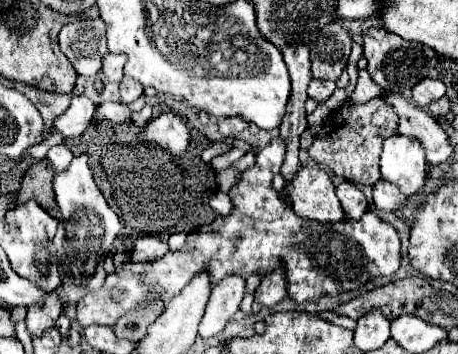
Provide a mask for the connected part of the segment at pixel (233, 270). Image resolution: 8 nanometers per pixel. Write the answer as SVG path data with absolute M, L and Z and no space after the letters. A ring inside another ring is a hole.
M281 137L273 139L255 157L255 165L239 173L235 187L231 187L229 197L233 199L233 211L225 217L217 217L199 231L191 231L179 251L169 251L149 263L127 263L109 273L99 291L87 293L77 303L79 323L83 327L93 323L115 327L125 313L147 301L149 295L161 299L167 307L203 269L211 279L211 289L227 275L247 279L249 275L265 277L275 269L283 269L287 297L295 303L319 301L325 295L337 297L343 291L365 285L369 279L393 275L401 265L399 235L373 211L365 211L359 221L345 219L339 223L319 223L295 215L293 207L273 189L273 177L279 173L285 153L285 141Z

